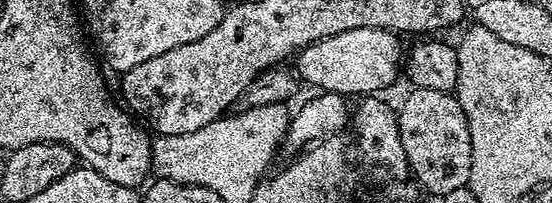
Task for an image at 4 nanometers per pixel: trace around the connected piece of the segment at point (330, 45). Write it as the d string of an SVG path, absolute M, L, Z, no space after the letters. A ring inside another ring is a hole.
M380 27L349 29L299 52L297 75L304 84L312 83L320 92L331 92L344 97L371 97L383 93L395 83L405 63L405 47L399 44L400 36Z

